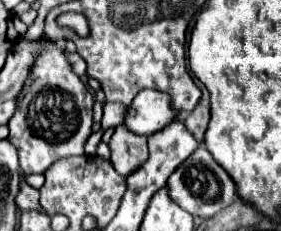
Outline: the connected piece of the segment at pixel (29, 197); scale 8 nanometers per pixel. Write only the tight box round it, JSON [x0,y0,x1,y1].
[17,181,39,211]

